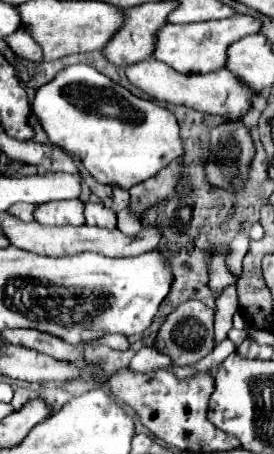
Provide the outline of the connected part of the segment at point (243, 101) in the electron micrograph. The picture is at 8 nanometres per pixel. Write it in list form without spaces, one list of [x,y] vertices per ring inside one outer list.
[[[150,57],[146,61],[128,65],[124,69],[124,73],[134,87],[142,89],[156,101],[184,105],[184,107],[190,107],[190,109],[196,109],[202,113],[222,115],[228,119],[242,119],[246,115],[246,111],[250,109],[250,97],[254,95],[254,91],[244,87],[238,81],[238,77],[234,73],[230,73],[228,69],[218,69],[218,71],[204,73],[204,75],[202,73],[176,73],[172,67]]]

